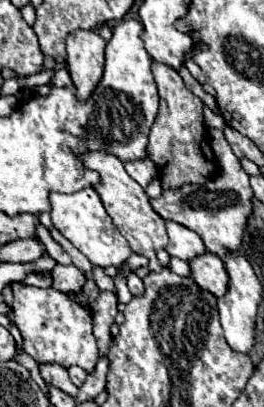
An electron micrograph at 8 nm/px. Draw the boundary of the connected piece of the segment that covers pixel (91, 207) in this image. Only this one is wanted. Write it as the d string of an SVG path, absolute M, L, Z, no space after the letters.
M85 187L85 189L75 191L75 193L51 193L49 199L51 199L51 219L53 219L53 225L93 265L99 265L99 267L115 265L115 267L119 267L121 263L125 263L133 255L133 249L129 247L129 243L125 241L125 237L121 235L121 231L117 229L117 225L113 223L109 213L105 211L105 207L101 203L101 197L97 195L97 191L93 187Z

